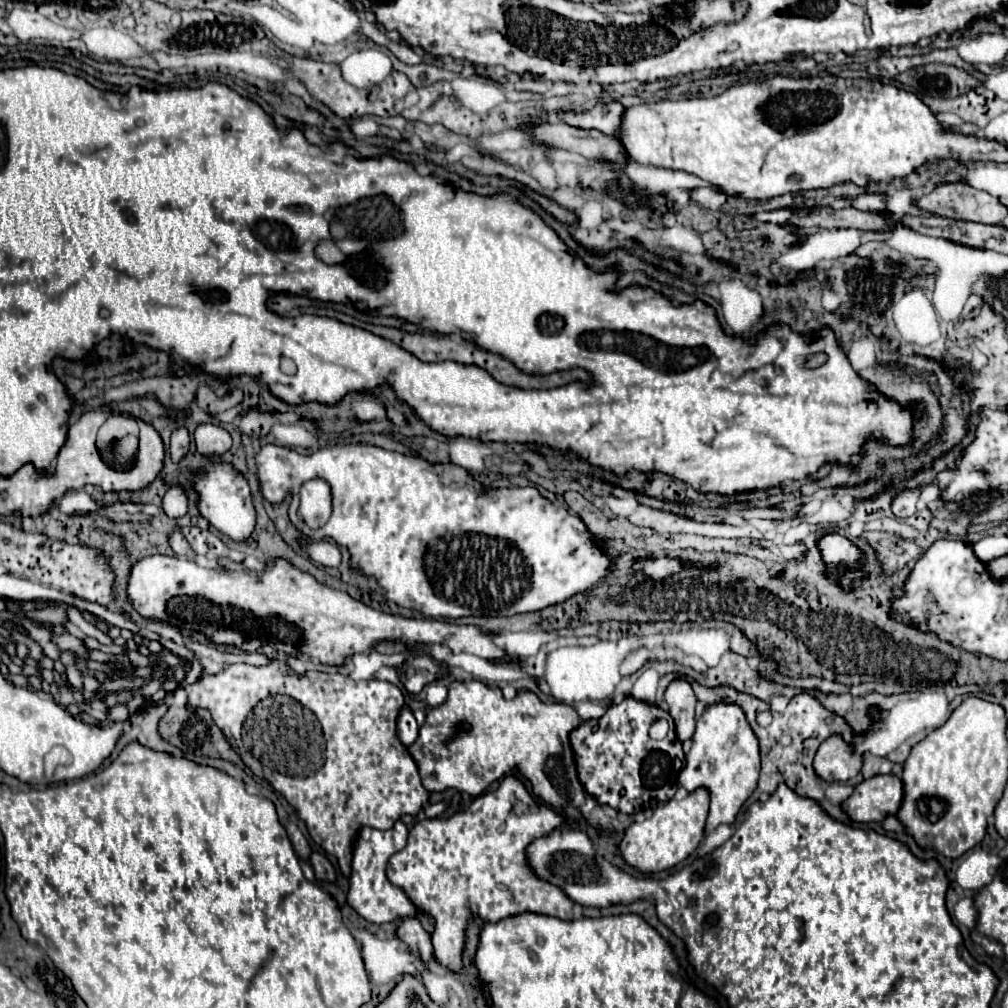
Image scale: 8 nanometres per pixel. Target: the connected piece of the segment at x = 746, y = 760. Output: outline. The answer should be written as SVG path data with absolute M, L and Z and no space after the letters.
M713 705L707 707L703 717L697 719L697 731L691 739L691 749L685 757L685 767L679 773L679 785L689 793L699 787L711 795L711 809L705 825L705 835L719 825L735 821L741 805L757 787L759 777L759 745L753 729L749 727L745 713L737 705Z

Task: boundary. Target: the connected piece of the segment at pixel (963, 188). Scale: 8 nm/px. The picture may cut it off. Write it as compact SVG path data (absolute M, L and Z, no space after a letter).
M945 183L933 189L929 195L913 199L919 209L931 211L933 215L971 219L983 223L999 223L1007 209L989 193L977 191L967 183Z

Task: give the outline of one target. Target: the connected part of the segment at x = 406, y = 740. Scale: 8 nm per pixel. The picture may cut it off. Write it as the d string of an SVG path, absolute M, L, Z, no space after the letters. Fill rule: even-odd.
M403 709L401 715L399 715L399 721L397 721L397 729L399 729L399 739L405 747L413 745L413 741L417 741L419 737L419 725L411 713L411 709Z

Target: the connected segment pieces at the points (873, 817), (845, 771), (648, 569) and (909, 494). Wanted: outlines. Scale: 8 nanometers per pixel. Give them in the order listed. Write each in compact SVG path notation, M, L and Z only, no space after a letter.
M875 775L867 781L861 781L853 789L853 793L841 803L841 807L849 815L849 819L855 821L855 823L871 823L871 821L881 823L885 817L897 813L901 801L903 801L903 783L901 783L901 779L897 779L893 775Z
M831 735L813 759L813 769L823 781L849 781L861 769L861 757L837 735Z
M661 557L661 559L645 559L645 561L637 561L633 565L637 571L645 571L647 577L651 579L669 579L673 573L681 571L681 563L677 559L671 559L671 557Z
M921 487L899 491L899 493L893 497L893 501L891 501L891 511L893 511L893 515L899 517L899 519L913 515L913 513L915 513L915 503L919 501L919 495L921 495Z

